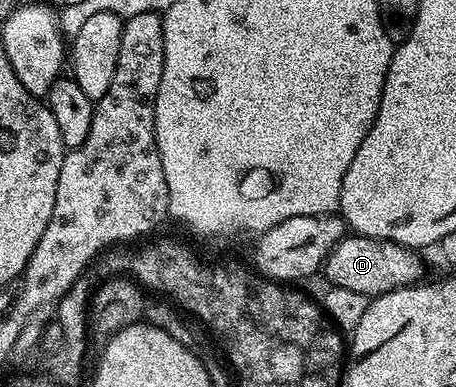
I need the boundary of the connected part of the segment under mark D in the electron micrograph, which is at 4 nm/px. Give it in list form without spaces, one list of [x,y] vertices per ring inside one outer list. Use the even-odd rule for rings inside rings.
[[[348,234],[331,250],[326,263],[323,264],[321,271],[325,276],[327,274],[328,284],[331,287],[344,287],[353,289],[354,295],[365,295],[374,297],[384,295],[390,291],[396,291],[398,287],[409,287],[420,282],[423,275],[423,259],[418,250],[410,247],[402,247],[396,243],[384,243],[381,239],[369,239],[364,235]]]

